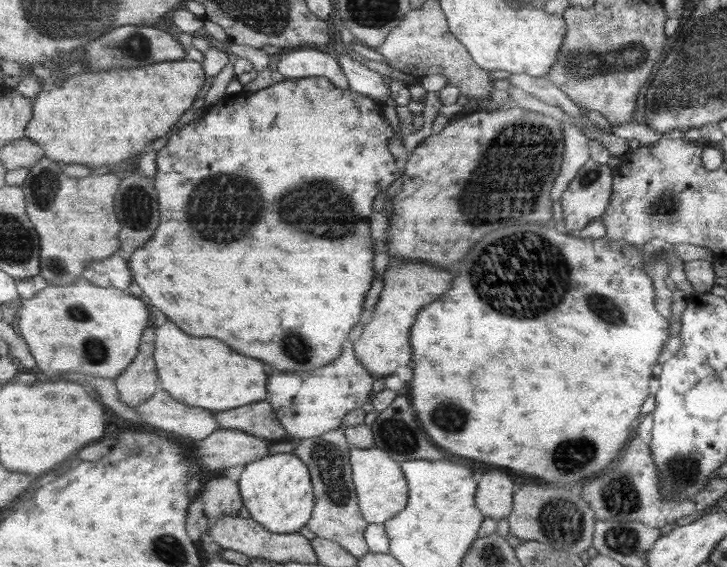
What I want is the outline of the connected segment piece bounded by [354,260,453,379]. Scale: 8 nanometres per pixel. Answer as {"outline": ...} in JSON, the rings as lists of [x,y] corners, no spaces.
{"outline":[[[393,260],[383,273],[385,288],[381,293],[375,318],[363,326],[361,336],[354,341],[355,354],[378,379],[393,375],[399,366],[412,365],[414,350],[411,331],[415,318],[428,304],[439,300],[453,284],[451,270],[423,261]]]}

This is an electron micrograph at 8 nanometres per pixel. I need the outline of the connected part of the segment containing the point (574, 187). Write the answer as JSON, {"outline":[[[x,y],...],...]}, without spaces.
{"outline":[[[590,158],[560,196],[562,223],[568,232],[600,218],[610,201],[612,169]]]}

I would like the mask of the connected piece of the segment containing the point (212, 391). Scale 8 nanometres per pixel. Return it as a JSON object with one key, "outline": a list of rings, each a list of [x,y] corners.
{"outline":[[[173,322],[159,326],[156,339],[154,357],[160,388],[179,402],[219,412],[267,401],[269,376],[261,360],[243,356],[217,338],[189,336]]]}

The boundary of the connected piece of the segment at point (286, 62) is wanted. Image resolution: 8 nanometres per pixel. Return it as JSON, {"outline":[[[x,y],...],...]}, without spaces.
{"outline":[[[297,48],[282,55],[276,70],[285,79],[303,79],[325,76],[339,88],[349,89],[350,82],[330,48]]]}

